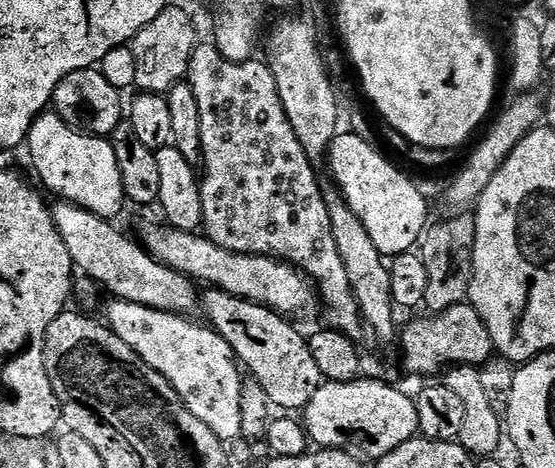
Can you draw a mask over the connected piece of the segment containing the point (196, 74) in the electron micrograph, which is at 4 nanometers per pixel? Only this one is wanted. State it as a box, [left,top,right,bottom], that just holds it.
[186,43,362,338]

